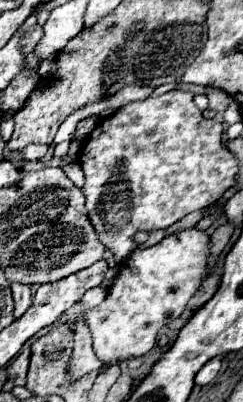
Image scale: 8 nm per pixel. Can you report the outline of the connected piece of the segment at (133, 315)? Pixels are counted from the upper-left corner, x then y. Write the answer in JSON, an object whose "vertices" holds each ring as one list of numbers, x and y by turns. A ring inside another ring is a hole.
{"vertices":[[186,229,180,231,178,237,166,237,152,247,136,249,132,257,124,261,124,265,120,265,120,277,116,277,116,285,112,285,106,301,86,311,86,321,94,339,94,353,104,365,118,365,122,361,148,353,156,341,160,327,166,325,170,319,176,319,184,311,188,299,196,293,204,279,202,271,206,267,208,241,210,237,202,231]]}

